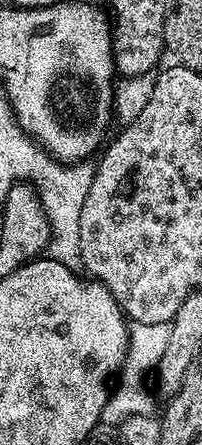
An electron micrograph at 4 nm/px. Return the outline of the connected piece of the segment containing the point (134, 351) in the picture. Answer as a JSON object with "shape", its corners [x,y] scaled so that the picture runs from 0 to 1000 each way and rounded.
{"shape":[[[743,724],[668,726],[639,733],[644,778],[629,780],[624,811],[584,834],[584,849],[569,854],[550,888],[515,910],[515,924],[500,928],[505,951],[520,957],[574,960],[634,937],[723,935],[767,926],[762,897],[748,863],[733,865],[733,847],[777,831],[797,802],[832,784],[832,773],[851,762],[856,724]]]}

